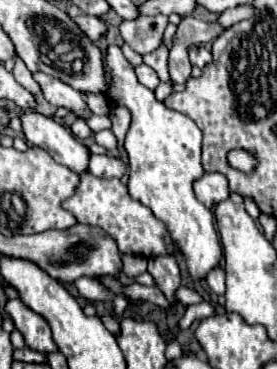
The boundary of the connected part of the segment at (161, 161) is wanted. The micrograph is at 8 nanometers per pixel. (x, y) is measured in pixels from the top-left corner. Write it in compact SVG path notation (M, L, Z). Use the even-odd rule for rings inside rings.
M109 46L105 64L113 78L109 86L109 100L117 106L125 106L133 120L125 136L125 150L129 154L129 194L143 202L157 220L161 220L179 252L185 256L191 280L203 280L223 258L219 236L215 230L215 216L207 210L193 192L193 182L199 180L205 170L201 166L201 130L197 124L181 112L167 108L159 102L153 90L137 84L133 66L125 60L121 48Z

